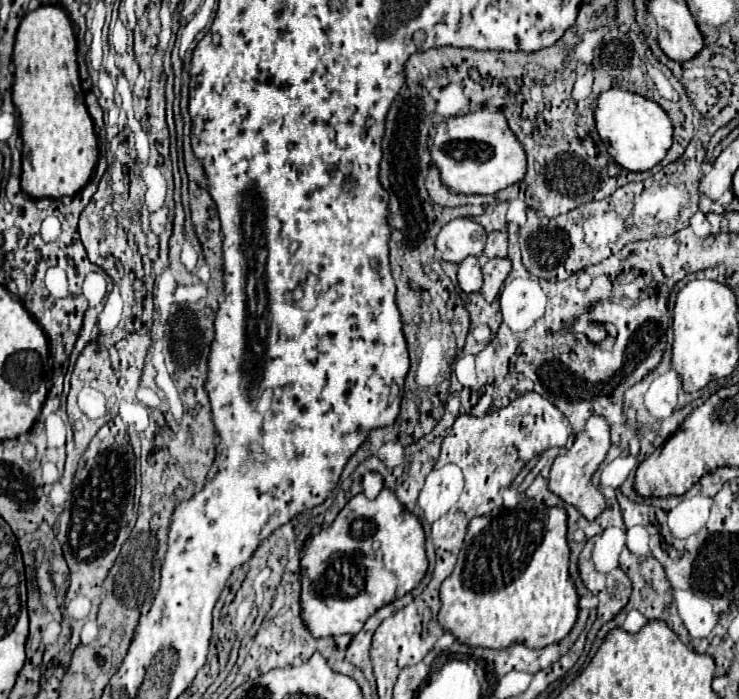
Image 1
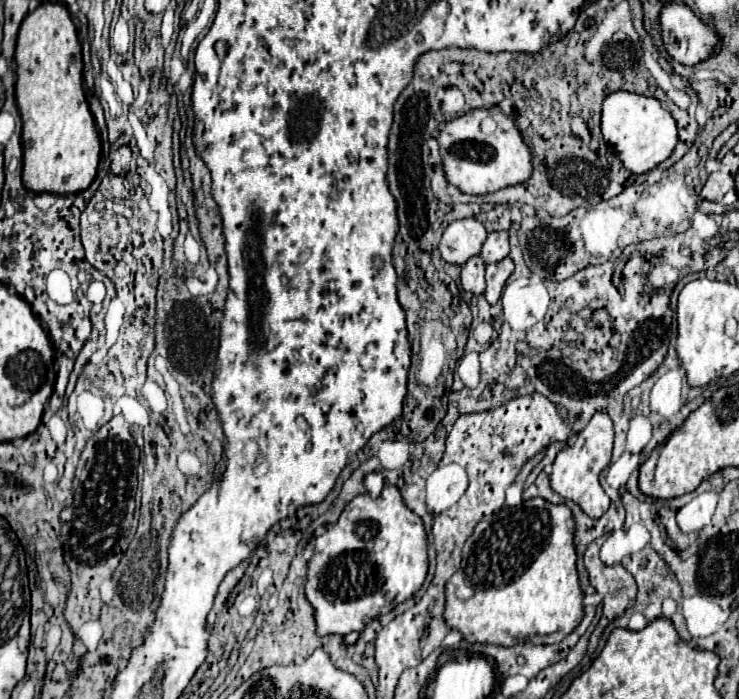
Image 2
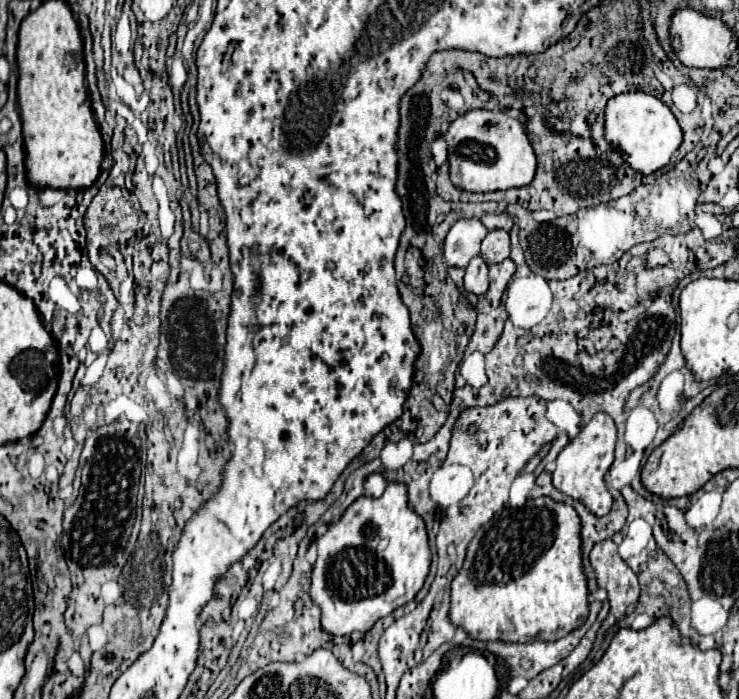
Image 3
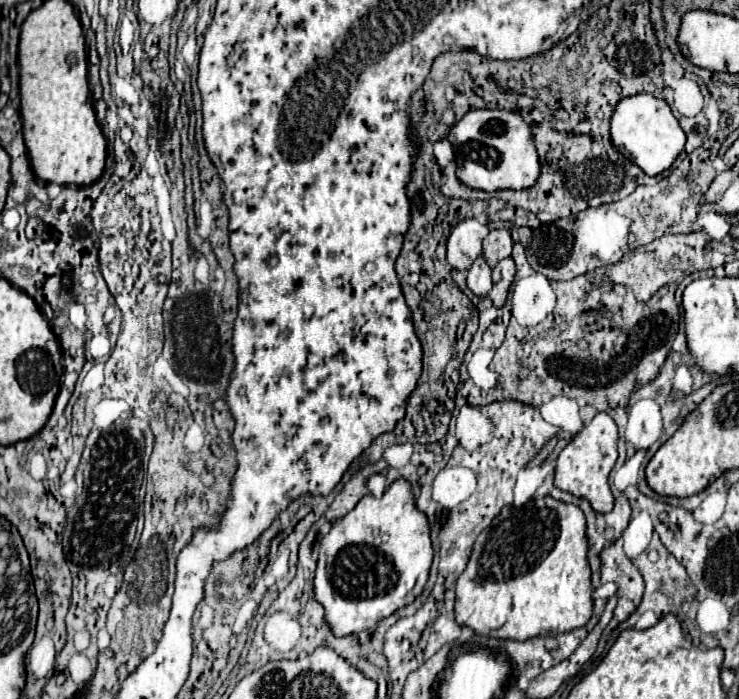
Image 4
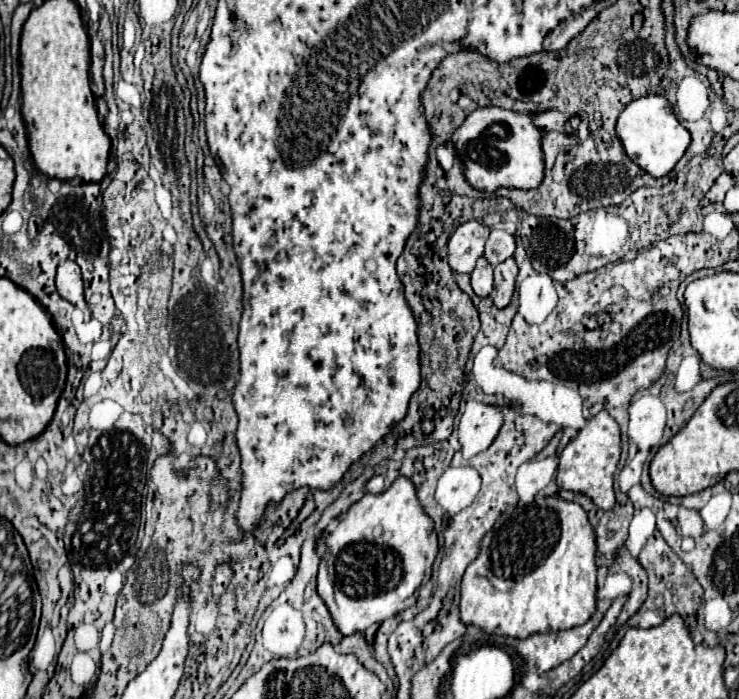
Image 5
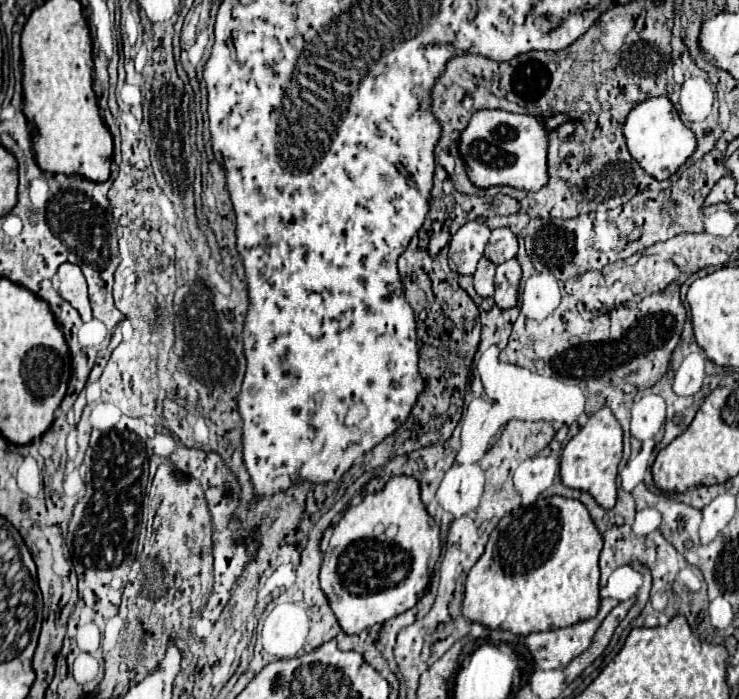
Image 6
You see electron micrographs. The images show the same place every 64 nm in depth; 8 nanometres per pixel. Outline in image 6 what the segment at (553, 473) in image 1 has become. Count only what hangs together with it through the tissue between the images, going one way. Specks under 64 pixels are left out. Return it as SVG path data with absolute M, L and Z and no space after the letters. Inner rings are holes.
M608 408L598 410L580 428L580 432L564 446L560 456L560 480L568 488L590 492L592 498L610 510L616 504L616 474L622 458L622 428Z

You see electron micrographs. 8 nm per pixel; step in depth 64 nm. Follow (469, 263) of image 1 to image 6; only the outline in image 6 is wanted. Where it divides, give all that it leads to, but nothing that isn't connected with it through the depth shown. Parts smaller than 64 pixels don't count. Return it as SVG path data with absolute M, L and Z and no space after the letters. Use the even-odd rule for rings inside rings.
M480 258L478 268L474 272L474 290L482 298L490 298L494 292L494 270L496 266L488 258Z

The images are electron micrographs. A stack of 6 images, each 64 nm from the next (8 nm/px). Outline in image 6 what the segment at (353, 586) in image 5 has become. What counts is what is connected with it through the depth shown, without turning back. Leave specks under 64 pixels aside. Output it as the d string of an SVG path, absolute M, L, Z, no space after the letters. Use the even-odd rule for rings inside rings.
M394 476L384 490L366 494L358 506L348 508L336 524L320 568L320 588L326 594L342 630L346 634L360 634L374 624L382 624L408 608L414 608L430 582L430 574L438 558L440 528L432 516L428 516L420 500L420 484L412 476Z

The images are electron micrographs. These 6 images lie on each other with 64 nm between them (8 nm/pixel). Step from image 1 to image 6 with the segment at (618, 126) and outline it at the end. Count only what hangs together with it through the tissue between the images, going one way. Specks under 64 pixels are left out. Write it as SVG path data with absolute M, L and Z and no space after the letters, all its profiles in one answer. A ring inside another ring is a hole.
M666 96L648 98L636 104L628 112L622 124L622 132L632 158L656 180L666 180L670 174L674 174L696 148L694 132L682 124L678 112L674 110L672 102Z

